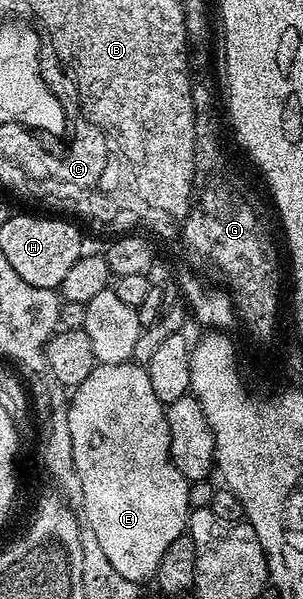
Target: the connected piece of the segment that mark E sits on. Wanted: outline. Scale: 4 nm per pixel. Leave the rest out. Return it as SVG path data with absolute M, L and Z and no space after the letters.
M133 360L115 365L95 364L94 370L73 390L69 398L68 430L71 432L72 455L74 456L75 469L79 473L81 486L83 487L83 499L80 512L86 516L85 524L90 527L96 540L100 543L101 550L108 557L112 567L128 581L143 583L157 574L160 567L160 559L164 559L164 551L172 547L177 537L183 536L188 525L188 518L192 512L188 503L188 491L190 482L184 475L180 475L178 468L170 461L170 436L168 435L168 423L166 422L166 410L160 399L156 399L156 391L152 391L152 379L148 379L148 371L145 365L135 364Z

